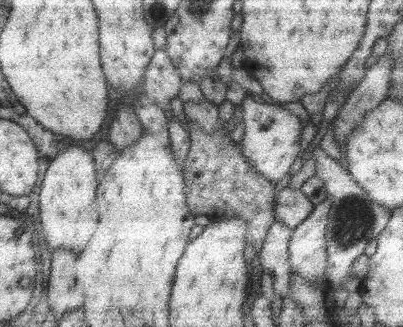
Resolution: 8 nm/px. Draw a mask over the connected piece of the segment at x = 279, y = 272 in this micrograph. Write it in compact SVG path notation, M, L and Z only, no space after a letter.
M274 220L267 228L259 249L259 266L262 271L271 274L276 298L288 296L289 292L288 282L291 272L287 262L287 250L290 230L285 224Z

